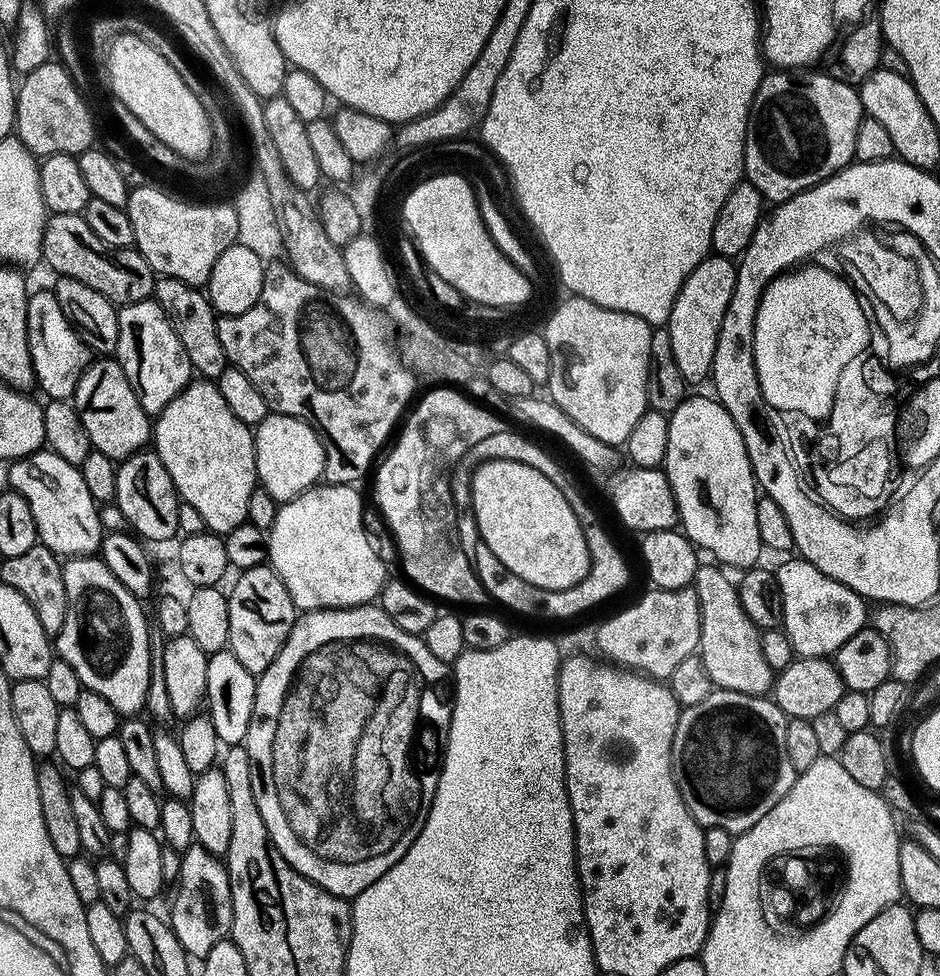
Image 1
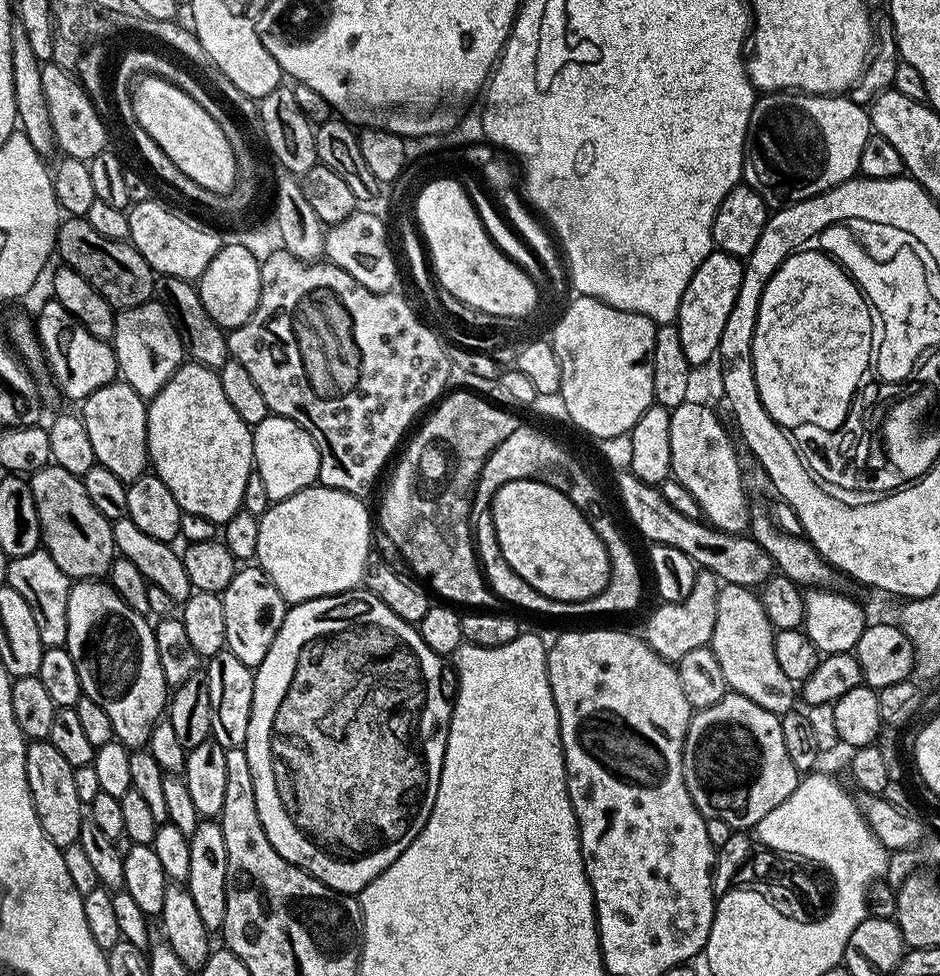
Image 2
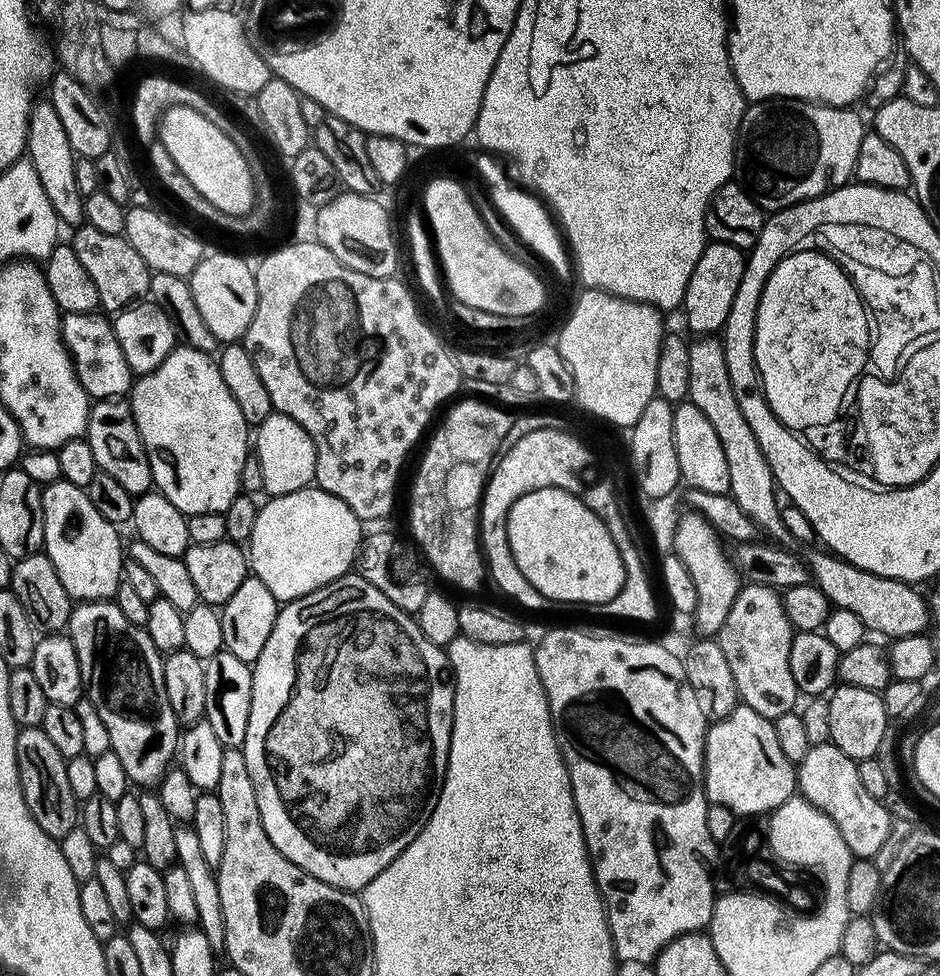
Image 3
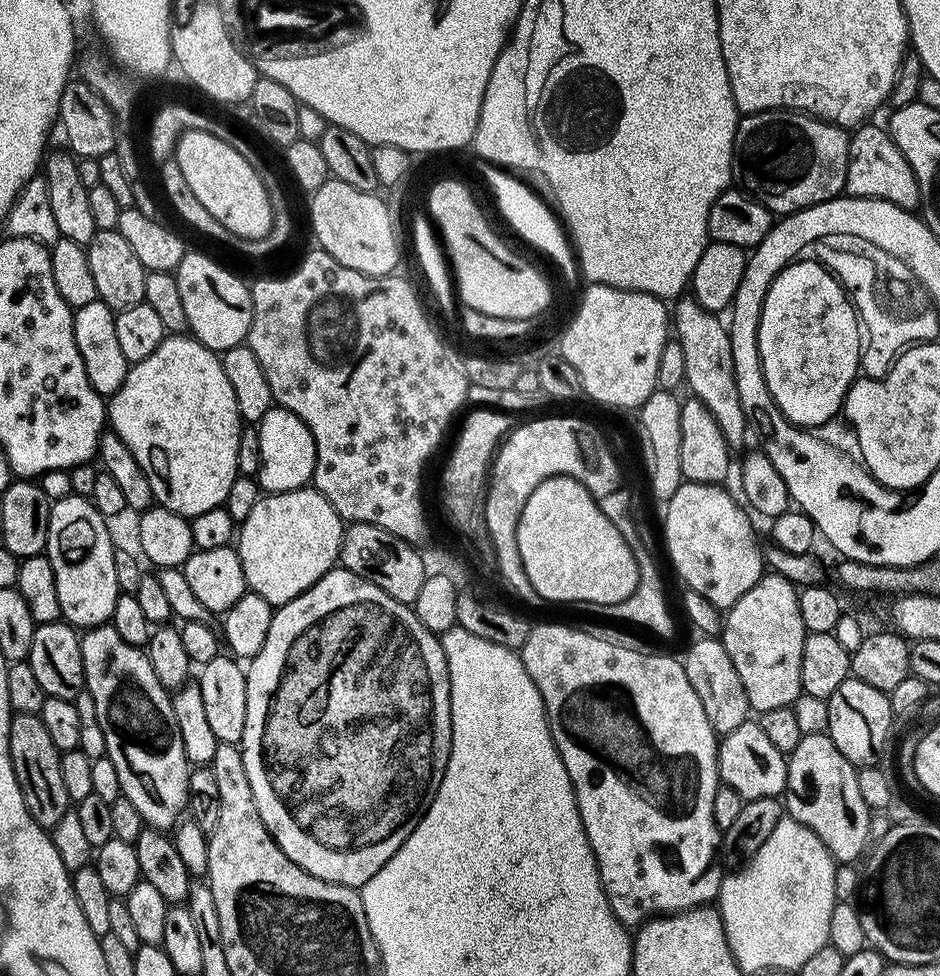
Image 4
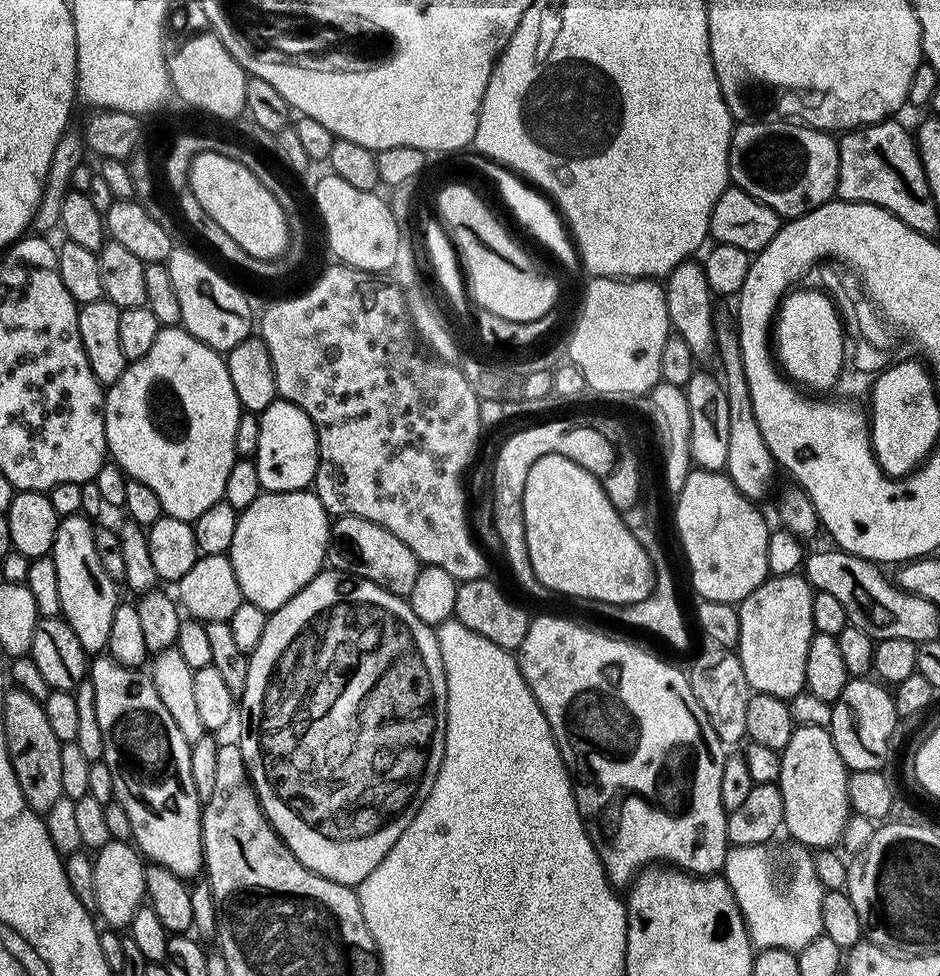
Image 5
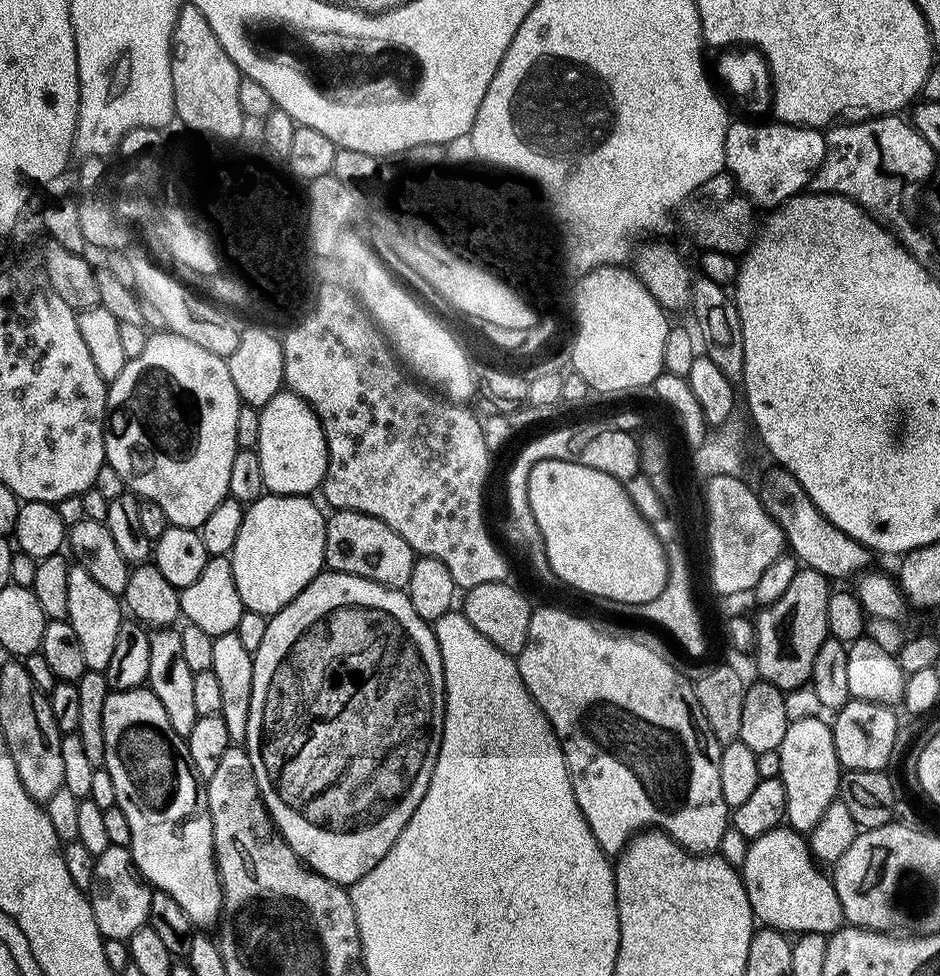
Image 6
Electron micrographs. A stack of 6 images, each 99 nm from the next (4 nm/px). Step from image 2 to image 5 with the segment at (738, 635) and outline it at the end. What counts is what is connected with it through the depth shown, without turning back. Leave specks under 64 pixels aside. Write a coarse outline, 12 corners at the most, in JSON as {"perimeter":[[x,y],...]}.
{"perimeter":[[769,575],[740,601],[753,693],[805,691],[816,592]]}

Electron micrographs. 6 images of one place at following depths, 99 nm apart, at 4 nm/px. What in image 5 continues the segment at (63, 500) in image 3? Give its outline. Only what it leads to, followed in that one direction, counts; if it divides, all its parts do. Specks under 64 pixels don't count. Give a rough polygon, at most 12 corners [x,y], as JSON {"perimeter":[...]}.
{"perimeter":[[65,516],[50,553],[60,616],[88,654],[107,649],[118,584],[93,521]]}

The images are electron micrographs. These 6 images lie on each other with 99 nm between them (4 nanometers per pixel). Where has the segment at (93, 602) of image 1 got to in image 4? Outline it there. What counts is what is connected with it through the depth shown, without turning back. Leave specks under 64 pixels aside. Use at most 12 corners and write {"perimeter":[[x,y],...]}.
{"perimeter":[[111,623],[80,636],[120,794],[175,829],[190,765],[169,689]]}

